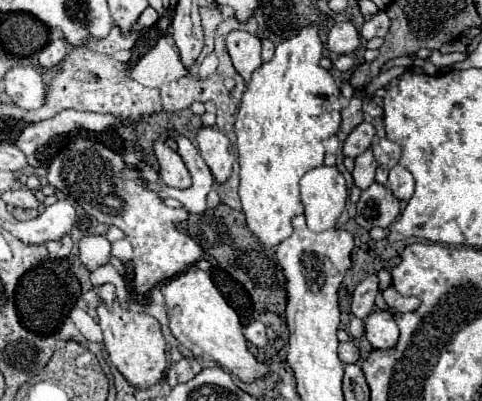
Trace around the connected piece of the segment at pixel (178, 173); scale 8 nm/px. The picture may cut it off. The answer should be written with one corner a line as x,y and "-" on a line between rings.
156,141
154,153
156,153
158,163
160,163
160,171
162,171
160,177
168,187
186,189
192,185
190,173
186,171
186,165
182,163
182,157
176,151
172,151
164,141

